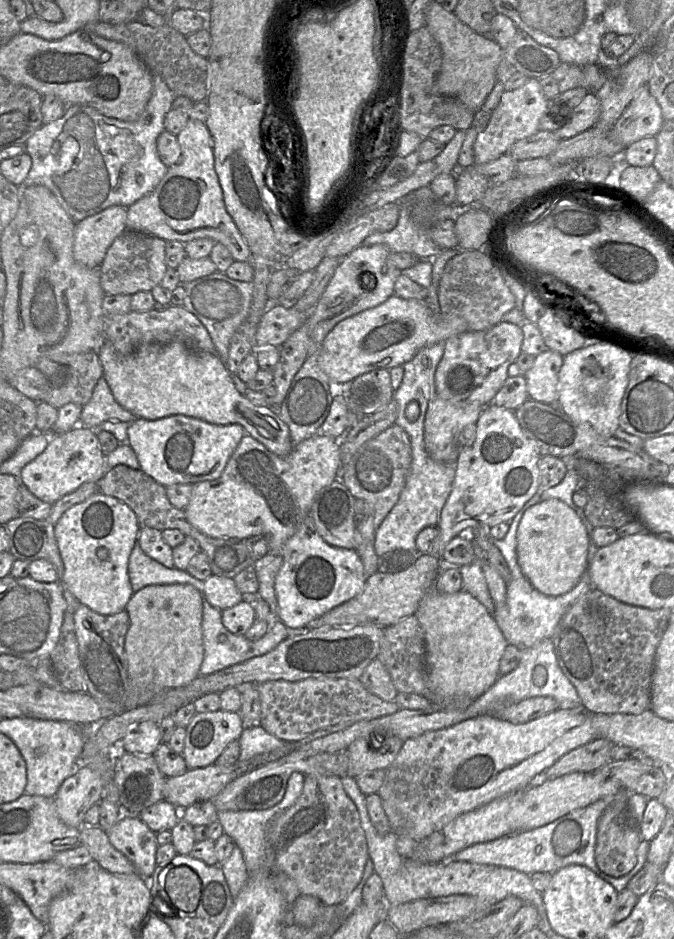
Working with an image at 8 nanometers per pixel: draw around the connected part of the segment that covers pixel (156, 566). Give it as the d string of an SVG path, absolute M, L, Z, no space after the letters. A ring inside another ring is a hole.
M139 544L133 547L128 562L128 575L134 592L147 585L191 584L206 599L200 587L200 580L191 576L186 570L167 568L146 555Z

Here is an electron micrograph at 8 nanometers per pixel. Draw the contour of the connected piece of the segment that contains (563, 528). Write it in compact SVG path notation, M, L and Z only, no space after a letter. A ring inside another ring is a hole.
M551 498L529 507L517 527L519 566L541 593L558 596L576 586L587 568L588 536L577 513L563 501Z

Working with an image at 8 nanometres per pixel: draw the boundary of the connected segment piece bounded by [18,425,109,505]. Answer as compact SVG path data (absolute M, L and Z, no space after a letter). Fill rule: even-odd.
M77 425L66 433L51 434L46 449L23 467L19 481L40 500L53 505L85 482L99 482L109 470L94 429Z

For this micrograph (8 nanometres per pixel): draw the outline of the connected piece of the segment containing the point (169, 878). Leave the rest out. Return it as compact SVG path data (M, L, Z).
M188 866L174 867L166 876L165 891L175 909L195 912L201 896L201 880Z

